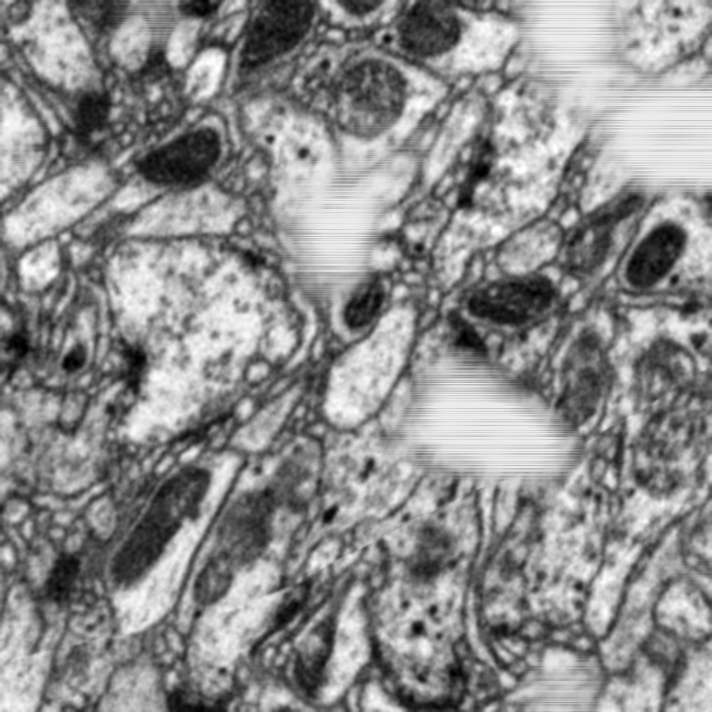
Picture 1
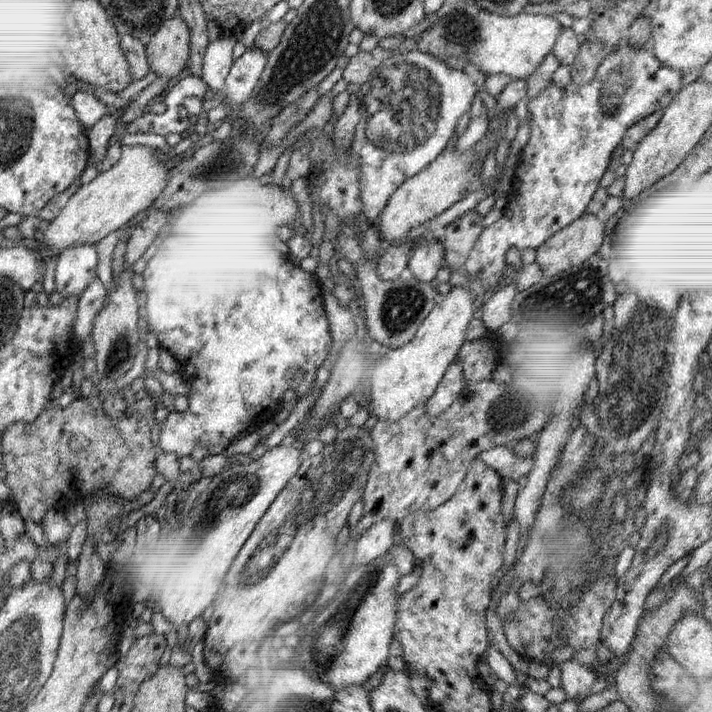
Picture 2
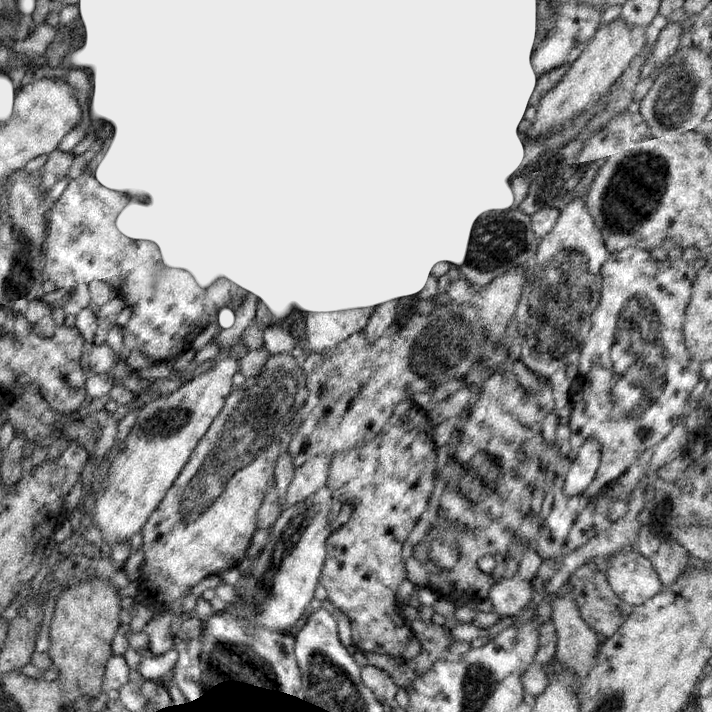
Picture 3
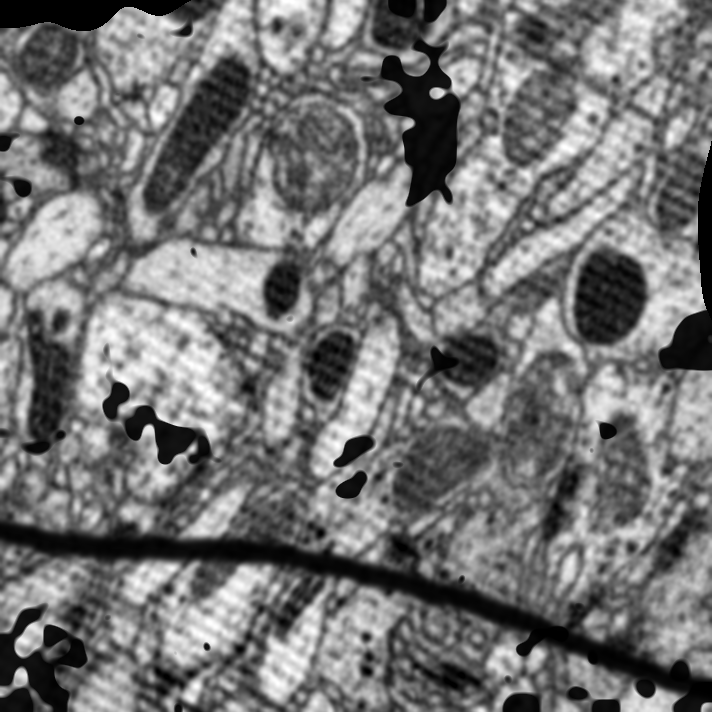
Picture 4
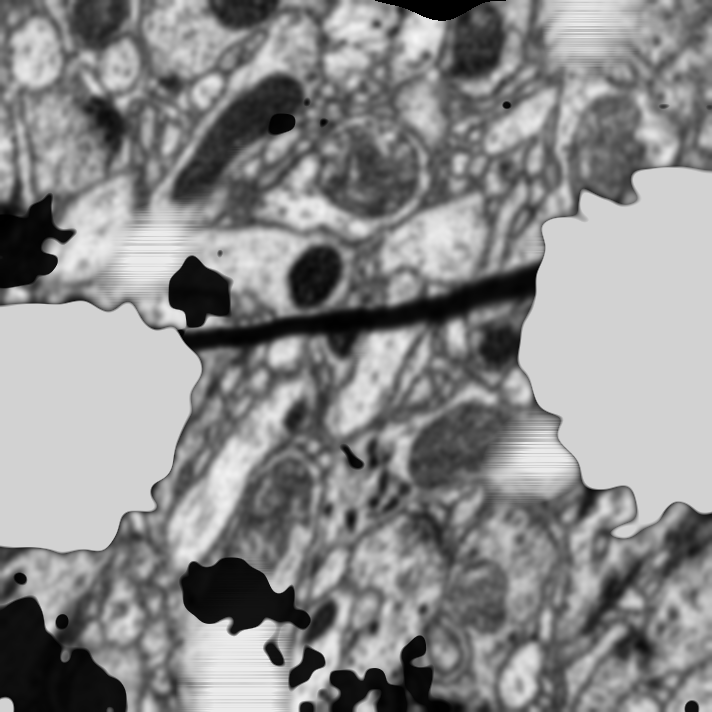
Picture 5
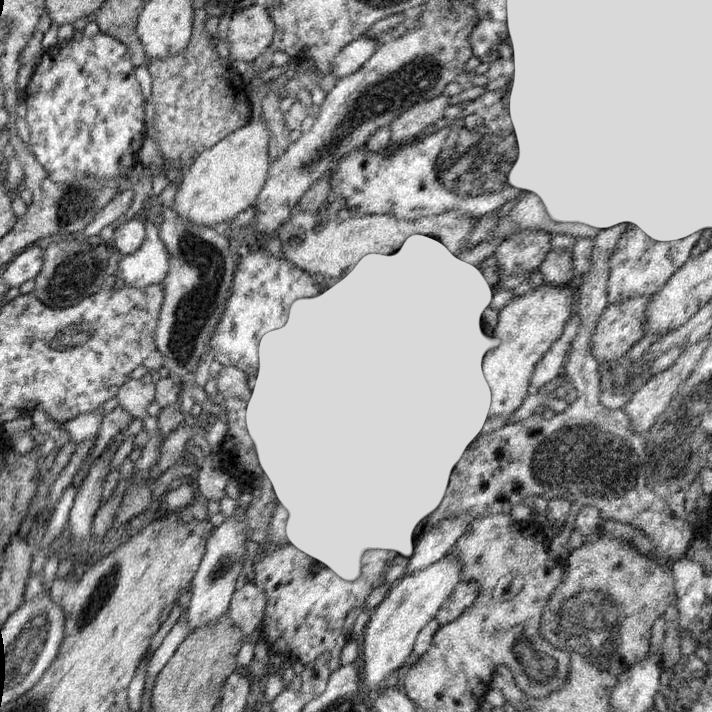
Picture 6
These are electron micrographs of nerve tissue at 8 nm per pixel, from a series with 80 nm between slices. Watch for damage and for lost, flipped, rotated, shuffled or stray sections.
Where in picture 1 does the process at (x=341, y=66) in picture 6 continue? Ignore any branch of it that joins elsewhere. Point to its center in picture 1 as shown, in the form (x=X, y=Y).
(x=204, y=78)

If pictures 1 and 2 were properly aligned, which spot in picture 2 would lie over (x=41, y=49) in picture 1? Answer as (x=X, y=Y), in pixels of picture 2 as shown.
(x=80, y=56)

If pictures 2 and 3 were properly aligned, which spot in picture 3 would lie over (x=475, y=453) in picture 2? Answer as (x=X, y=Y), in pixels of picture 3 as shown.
(x=402, y=395)

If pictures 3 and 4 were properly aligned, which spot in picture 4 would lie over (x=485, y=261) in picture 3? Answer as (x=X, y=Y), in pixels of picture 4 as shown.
(x=464, y=377)

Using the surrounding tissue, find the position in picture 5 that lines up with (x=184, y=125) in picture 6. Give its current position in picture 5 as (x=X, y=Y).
(x=57, y=165)

